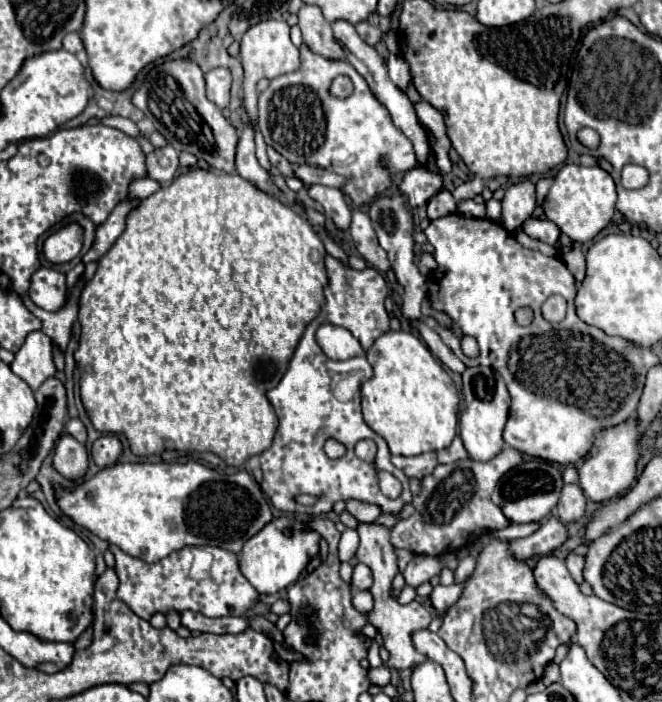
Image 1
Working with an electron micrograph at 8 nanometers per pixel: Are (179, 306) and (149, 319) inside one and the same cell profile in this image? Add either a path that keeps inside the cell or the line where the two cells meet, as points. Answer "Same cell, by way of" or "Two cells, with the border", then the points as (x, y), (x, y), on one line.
Same cell, by way of (167, 328), (152, 319)

